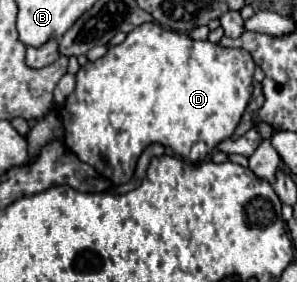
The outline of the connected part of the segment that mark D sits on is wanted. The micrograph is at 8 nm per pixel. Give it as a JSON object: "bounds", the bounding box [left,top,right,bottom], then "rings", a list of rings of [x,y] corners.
{"bounds":[59,22,255,184],"rings":[[[157,22],[141,24],[133,32],[129,32],[127,38],[121,44],[111,46],[109,52],[103,58],[99,58],[95,62],[87,62],[85,66],[79,68],[79,72],[77,72],[77,84],[75,84],[73,94],[63,102],[63,106],[59,106],[59,114],[61,114],[63,126],[65,126],[65,144],[67,144],[67,148],[81,162],[93,166],[101,176],[109,178],[113,184],[125,184],[125,182],[129,182],[131,176],[133,176],[137,158],[141,156],[141,152],[149,144],[155,144],[155,142],[171,148],[175,154],[187,158],[191,162],[201,160],[209,150],[213,150],[219,142],[223,142],[225,138],[229,138],[235,132],[235,128],[237,128],[237,124],[241,120],[241,114],[245,112],[245,106],[247,106],[247,102],[251,98],[251,92],[253,92],[253,70],[255,70],[255,62],[253,62],[253,58],[251,58],[251,54],[247,50],[241,50],[241,48],[225,48],[225,46],[213,44],[209,40],[193,40],[189,34],[181,34],[181,32],[163,28]]]}

